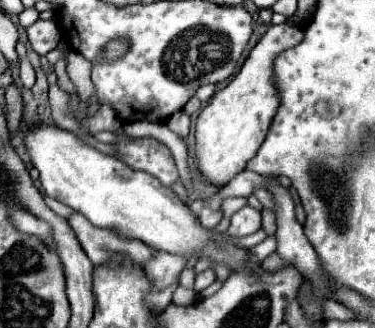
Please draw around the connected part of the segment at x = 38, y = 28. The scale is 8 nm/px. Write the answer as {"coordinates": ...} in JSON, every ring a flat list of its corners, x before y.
{"coordinates":[[36,20,28,30,28,42,40,56,54,50,60,42,60,30,54,20]]}

